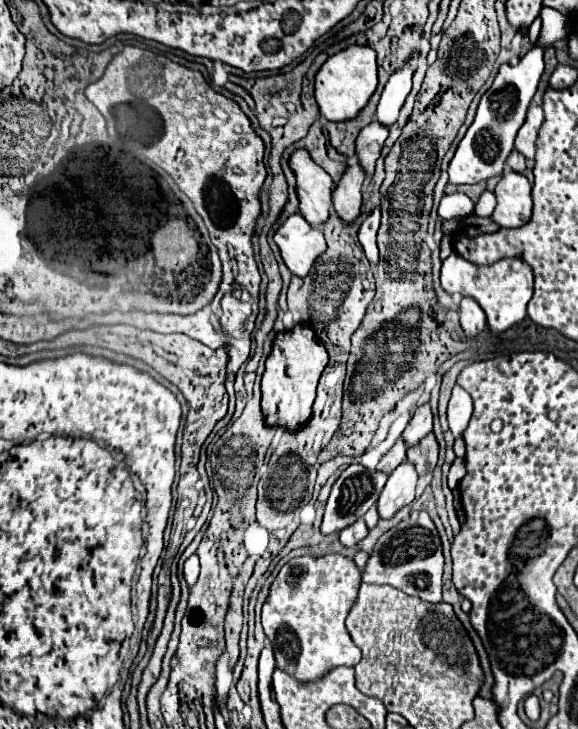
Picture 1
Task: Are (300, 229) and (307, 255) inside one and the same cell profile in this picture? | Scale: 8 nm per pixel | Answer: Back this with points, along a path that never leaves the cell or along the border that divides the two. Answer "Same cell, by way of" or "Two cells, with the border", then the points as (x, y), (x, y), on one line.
Same cell, by way of (299, 242)

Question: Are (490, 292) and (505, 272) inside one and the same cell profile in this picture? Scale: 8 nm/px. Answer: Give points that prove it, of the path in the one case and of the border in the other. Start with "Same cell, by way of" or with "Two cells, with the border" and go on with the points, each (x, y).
Same cell, by way of (499, 277)

